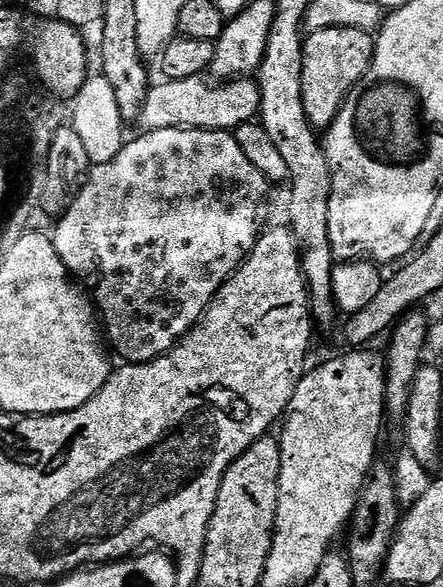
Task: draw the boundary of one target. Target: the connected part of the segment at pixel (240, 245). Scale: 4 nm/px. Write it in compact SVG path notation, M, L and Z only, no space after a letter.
M177 127L155 128L141 135L145 136L139 137L138 140L130 139L122 148L121 153L111 158L111 162L93 164L89 168L83 180L85 185L78 190L77 197L60 213L61 221L58 222L57 229L51 232L55 250L70 276L80 281L87 289L107 329L107 340L111 348L111 343L113 343L112 351L114 353L117 351L122 356L120 359L130 364L146 364L152 360L158 360L160 356L176 348L182 338L197 326L197 321L209 309L209 303L215 299L221 287L229 281L229 277L241 267L244 260L249 259L249 251L257 244L259 229L262 227L260 226L261 203L265 200L265 184L267 185L266 176L259 170L255 170L255 166L251 166L251 161L247 159L247 154L243 154L236 135L232 131Z

